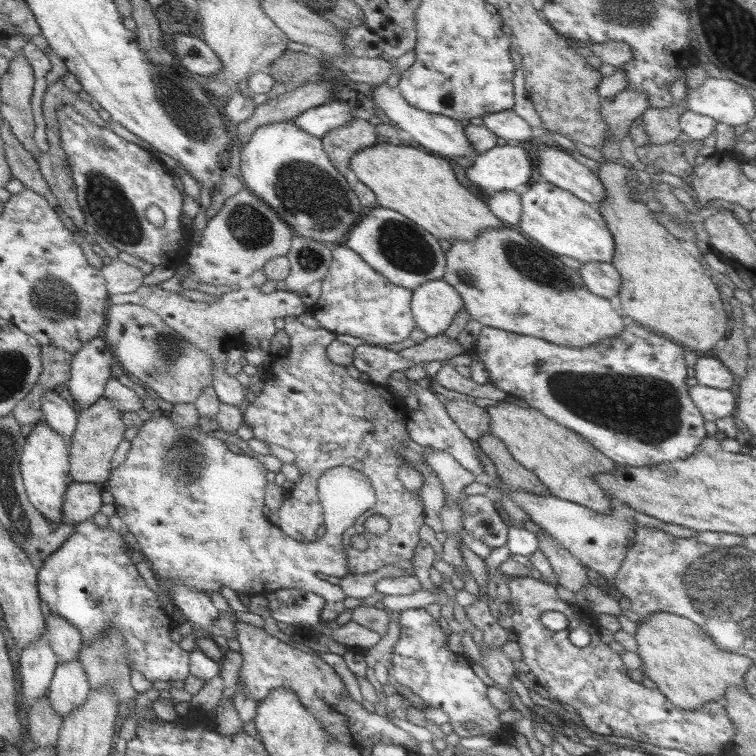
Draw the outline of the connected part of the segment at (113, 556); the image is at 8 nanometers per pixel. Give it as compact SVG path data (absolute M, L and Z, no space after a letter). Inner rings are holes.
M92 518L74 525L72 534L57 548L50 558L44 559L37 572L37 585L44 616L59 614L70 621L81 634L83 644L95 641L99 634L116 629L125 640L129 667L136 669L152 683L156 680L170 682L185 680L189 675L189 652L184 651L172 639L172 619L161 608L155 591L144 582L136 566L125 551L124 537L110 527L98 527Z

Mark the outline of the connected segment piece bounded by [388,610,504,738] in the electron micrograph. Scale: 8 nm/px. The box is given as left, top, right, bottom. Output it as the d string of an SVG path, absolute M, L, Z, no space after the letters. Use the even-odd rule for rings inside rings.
M404 610L399 617L402 632L392 647L388 668L390 676L416 694L426 706L441 708L450 719L453 738L479 738L501 733L504 729L498 720L500 713L486 695L489 686L472 671L472 664L466 656L446 647L450 632L442 631L441 621L433 619L426 610ZM464 722L472 722L474 728L466 730Z

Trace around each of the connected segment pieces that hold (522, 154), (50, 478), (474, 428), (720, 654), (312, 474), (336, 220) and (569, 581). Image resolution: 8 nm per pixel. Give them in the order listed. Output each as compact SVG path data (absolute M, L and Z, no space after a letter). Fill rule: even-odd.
M518 144L496 145L472 158L472 168L466 176L472 186L484 188L490 194L514 191L530 180L534 170L530 152Z
M40 421L32 426L20 454L20 474L29 502L53 524L63 524L62 501L66 488L73 482L69 475L69 444L55 430Z
M456 399L448 400L445 409L470 441L477 441L484 434L488 434L491 418L484 407L480 407L474 402Z
M658 612L646 619L637 619L637 623L634 637L638 644L636 653L644 662L642 671L674 706L698 710L707 702L721 702L727 688L744 687L744 675L753 666L753 660L722 650L695 622Z
M295 316L283 318L284 332L290 338L288 354L273 357L270 368L264 372L264 388L256 394L252 404L243 406L244 423L252 430L253 438L265 444L275 444L290 450L296 455L293 462L300 472L300 481L292 488L290 498L282 502L276 512L277 527L288 537L300 542L312 542L317 536L317 531L323 525L323 509L319 504L317 483L326 470L335 467L349 467L358 473L364 474L371 481L371 486L376 494L376 502L370 511L364 512L355 520L355 523L344 531L342 544L345 548L346 566L350 574L368 574L380 568L394 565L399 561L411 559L414 556L416 545L421 541L418 535L420 527L424 525L425 511L423 500L414 496L398 478L398 469L405 459L400 455L400 448L405 446L404 441L410 439L406 432L406 424L410 419L410 412L405 407L402 399L390 392L388 386L376 385L372 382L361 382L348 375L345 366L332 362L326 354L326 347L336 338L336 334L329 330L319 328L310 329L298 321ZM370 516L382 516L390 523L386 534L378 536L369 534L363 528L364 521ZM354 534L363 534L367 538L366 549L359 551L352 547L351 541Z
M293 119L275 122L256 129L241 149L241 174L244 188L264 201L285 223L294 235L318 242L340 242L362 217L361 204L345 175L332 166L323 149L321 138L301 131Z
M538 534L538 538L538 550L544 552L551 563L558 585L580 596L581 590L586 588L587 584L591 584L587 579L586 567L576 559L576 556L562 548L549 534L546 537Z

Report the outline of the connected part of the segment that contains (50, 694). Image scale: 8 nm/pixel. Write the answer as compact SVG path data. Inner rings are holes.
M76 658L57 663L46 694L53 711L64 718L86 700L90 691L86 671Z

